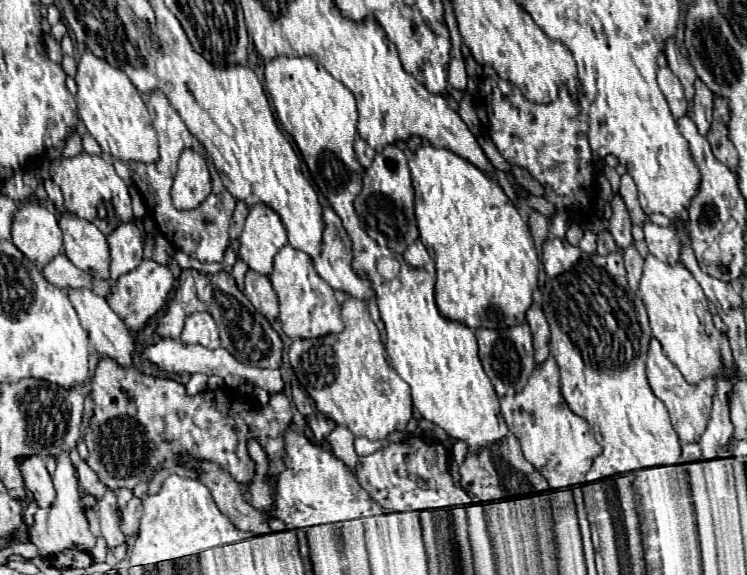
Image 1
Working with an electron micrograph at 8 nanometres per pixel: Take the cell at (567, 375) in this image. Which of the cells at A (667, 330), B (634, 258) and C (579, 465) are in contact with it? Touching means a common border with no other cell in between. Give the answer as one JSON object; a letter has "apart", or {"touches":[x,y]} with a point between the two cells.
{"A":{"touches":[646,313]},"B":{"touches":[626,275]},"C":{"touches":[578,415]}}

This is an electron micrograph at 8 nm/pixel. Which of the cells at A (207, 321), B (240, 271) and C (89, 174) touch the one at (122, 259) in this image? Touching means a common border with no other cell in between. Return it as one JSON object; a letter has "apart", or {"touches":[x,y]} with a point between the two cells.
{"A":"apart","B":"apart","C":{"touches":[119,225]}}

